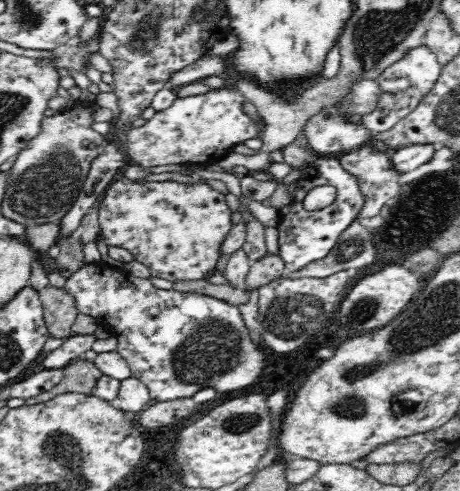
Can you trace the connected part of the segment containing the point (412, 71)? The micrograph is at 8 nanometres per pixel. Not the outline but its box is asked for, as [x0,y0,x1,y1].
[361,43,441,135]

